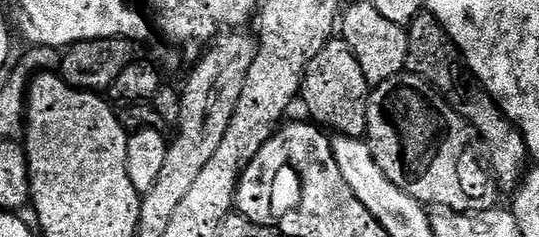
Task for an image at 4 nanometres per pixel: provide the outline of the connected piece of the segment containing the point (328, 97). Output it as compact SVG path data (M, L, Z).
M332 39L321 47L317 59L309 63L303 76L301 105L307 108L312 122L326 127L336 134L345 137L367 136L367 101L371 97L373 86L365 79L365 71L361 71L361 63L357 63L357 55L342 39Z

